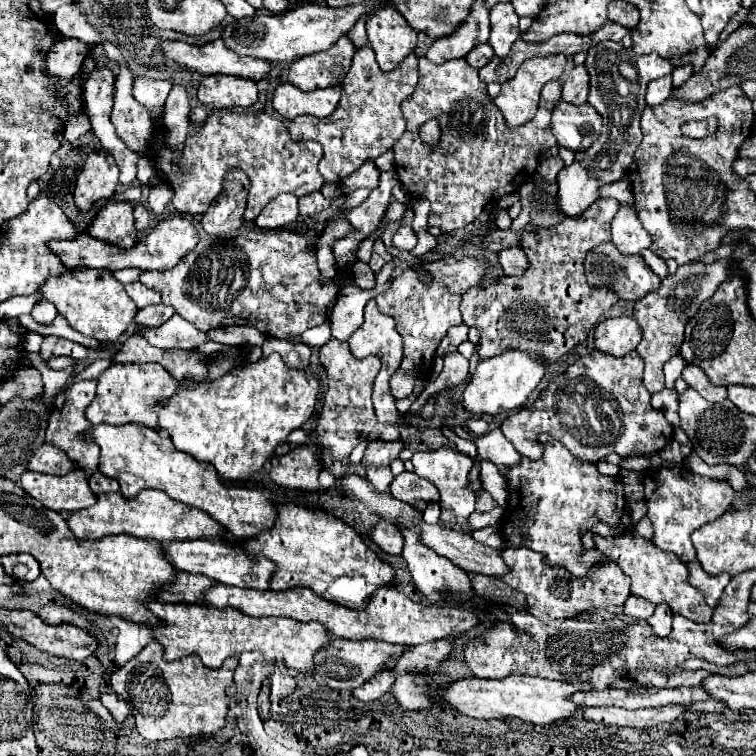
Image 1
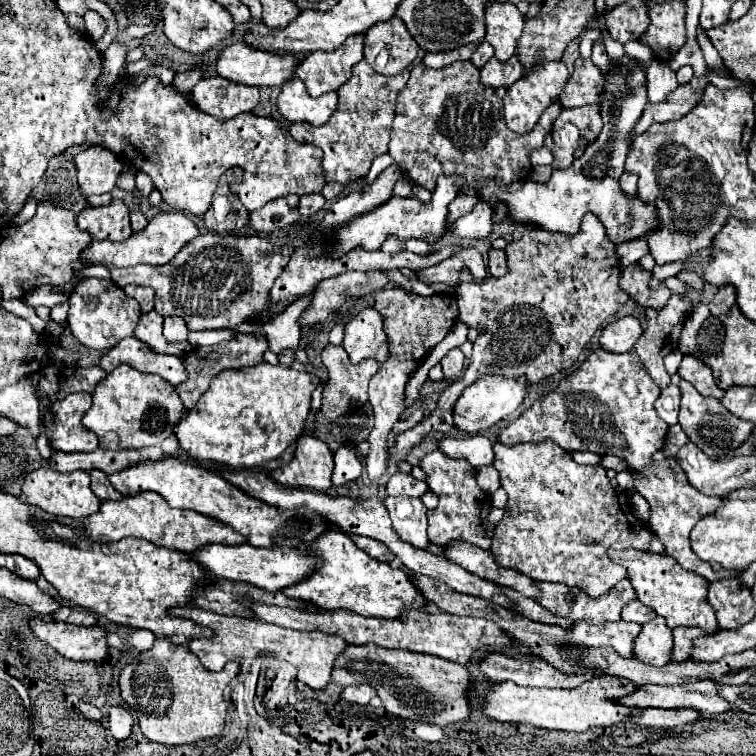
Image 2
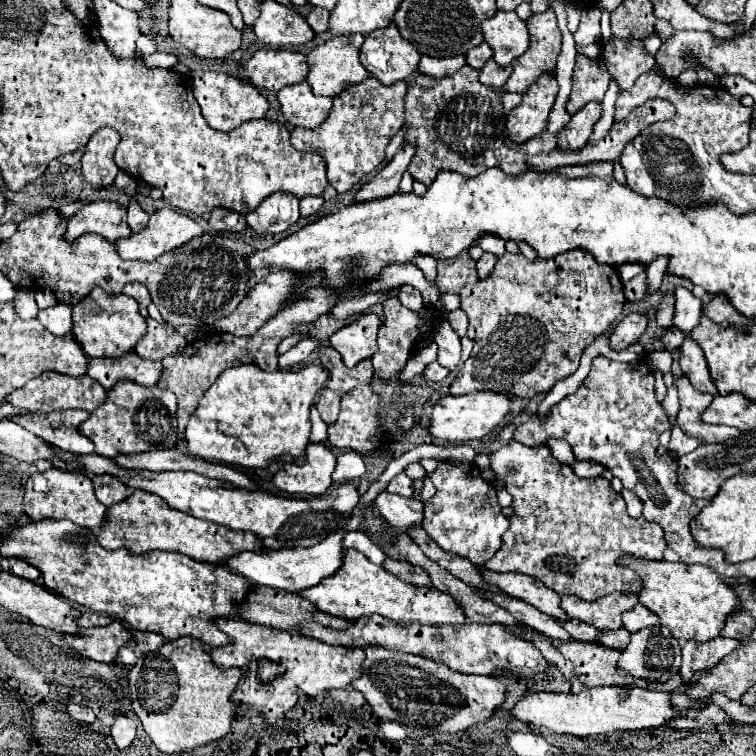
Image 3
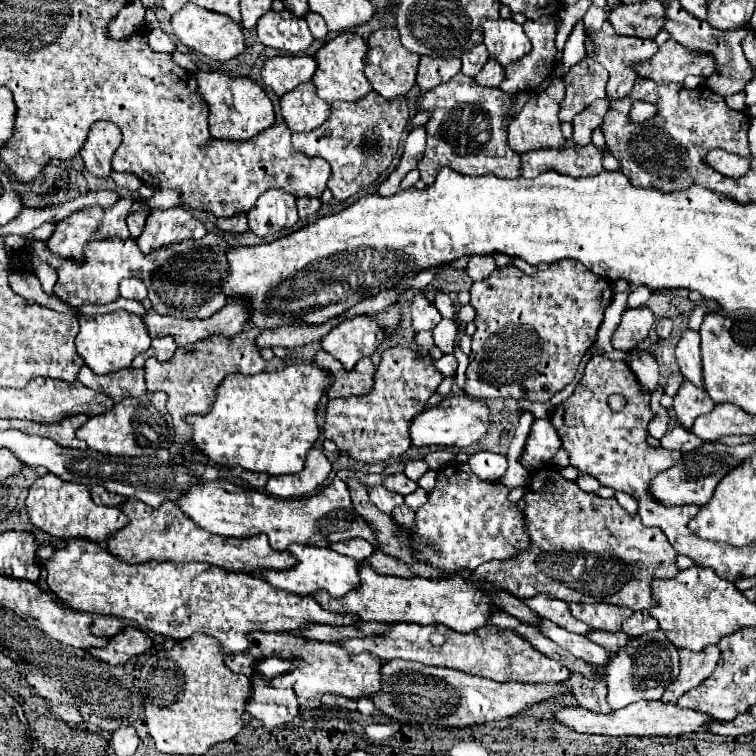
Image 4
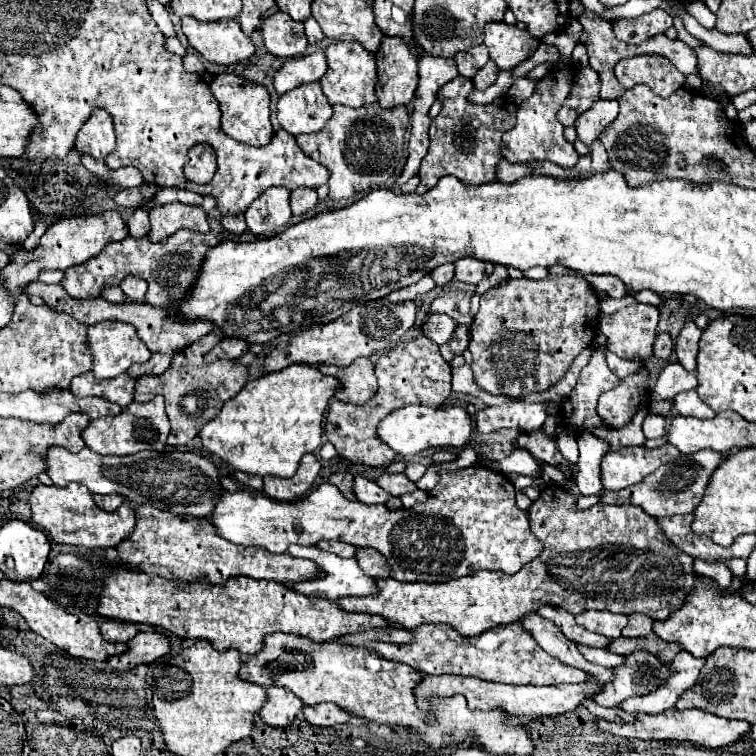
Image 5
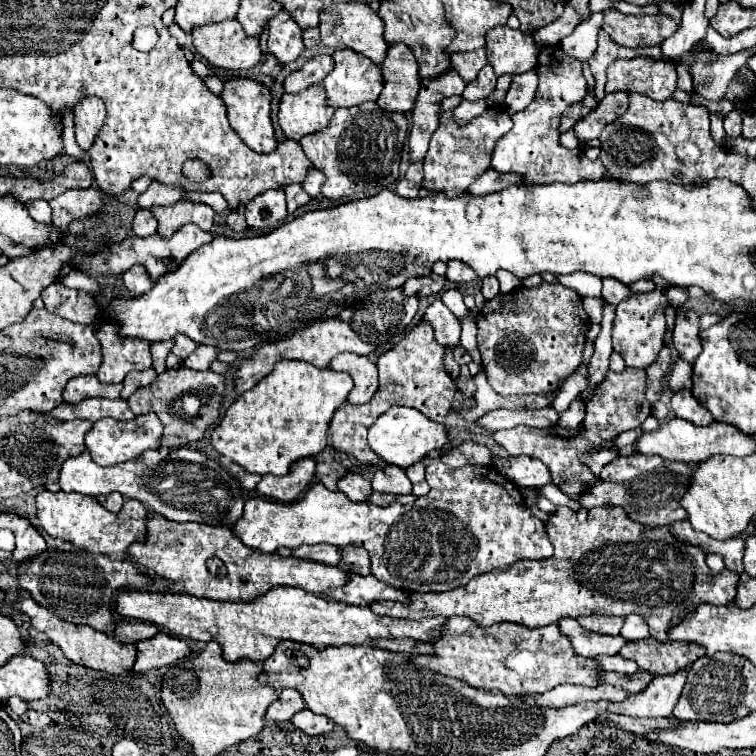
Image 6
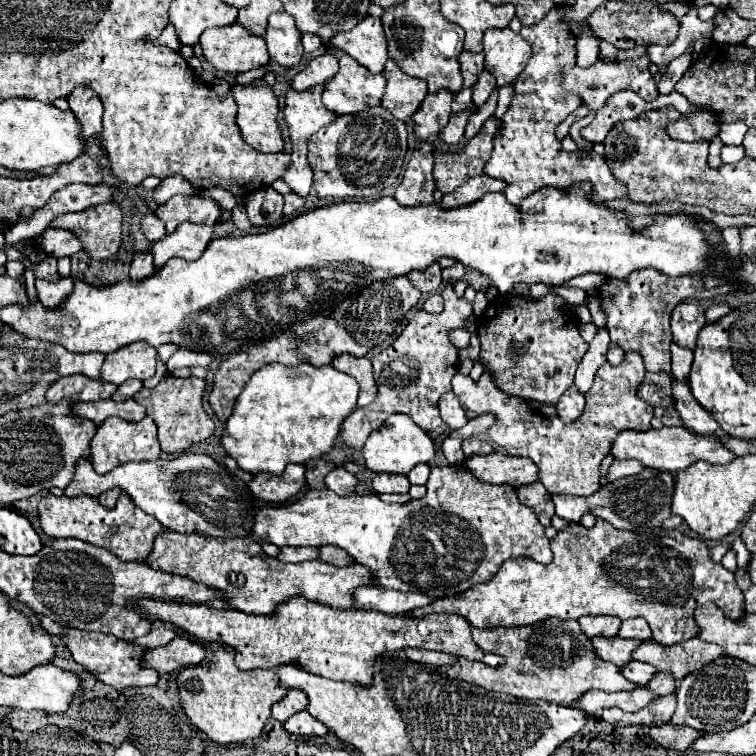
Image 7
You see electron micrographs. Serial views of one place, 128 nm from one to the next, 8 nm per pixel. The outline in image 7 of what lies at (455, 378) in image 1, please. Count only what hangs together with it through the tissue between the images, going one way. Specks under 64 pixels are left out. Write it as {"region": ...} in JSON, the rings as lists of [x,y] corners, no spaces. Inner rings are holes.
{"region":[[[432,294],[424,300],[424,306],[422,306],[428,314],[440,314],[442,312],[442,296],[440,294]],[[462,328],[450,330],[448,336],[450,336],[450,342],[452,342],[456,348],[466,348],[468,342],[470,342],[470,334],[468,334],[466,330],[462,330]]]}

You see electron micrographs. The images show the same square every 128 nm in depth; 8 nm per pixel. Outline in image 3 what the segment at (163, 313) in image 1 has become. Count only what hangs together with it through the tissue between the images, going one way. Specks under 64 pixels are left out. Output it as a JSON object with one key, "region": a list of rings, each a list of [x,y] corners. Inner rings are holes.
{"region":[[[150,316],[146,318],[146,324],[148,324],[148,330],[134,348],[138,356],[148,358],[148,360],[162,360],[166,356],[172,356],[184,350],[186,338],[182,334],[168,336],[164,328]]]}

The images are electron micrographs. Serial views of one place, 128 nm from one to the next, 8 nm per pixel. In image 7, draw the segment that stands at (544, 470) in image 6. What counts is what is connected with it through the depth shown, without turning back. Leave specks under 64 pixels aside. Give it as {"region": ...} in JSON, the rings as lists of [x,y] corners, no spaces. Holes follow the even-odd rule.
{"region":[[[492,452],[488,456],[472,456],[464,464],[478,480],[492,484],[510,484],[514,488],[538,482],[540,472],[532,460],[500,452]]]}

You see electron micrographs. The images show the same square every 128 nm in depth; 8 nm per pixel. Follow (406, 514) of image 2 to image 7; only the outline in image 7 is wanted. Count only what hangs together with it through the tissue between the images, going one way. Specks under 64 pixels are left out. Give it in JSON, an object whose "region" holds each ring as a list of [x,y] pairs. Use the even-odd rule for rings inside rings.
{"region":[[[334,468],[332,472],[326,474],[324,480],[332,492],[338,492],[338,496],[350,496],[356,492],[358,486],[358,478],[344,468]]]}

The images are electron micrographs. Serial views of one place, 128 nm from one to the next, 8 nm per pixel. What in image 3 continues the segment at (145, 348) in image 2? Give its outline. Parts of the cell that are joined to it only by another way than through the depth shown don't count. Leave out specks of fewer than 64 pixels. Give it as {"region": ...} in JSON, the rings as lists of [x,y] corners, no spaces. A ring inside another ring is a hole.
{"region":[[[130,350],[122,358],[92,358],[88,362],[86,374],[92,376],[94,380],[98,380],[104,388],[112,388],[112,384],[122,378],[136,380],[142,386],[152,386],[152,384],[156,386],[162,372],[164,372],[164,368],[158,360],[156,362],[144,360],[144,358],[136,356],[134,350]]]}

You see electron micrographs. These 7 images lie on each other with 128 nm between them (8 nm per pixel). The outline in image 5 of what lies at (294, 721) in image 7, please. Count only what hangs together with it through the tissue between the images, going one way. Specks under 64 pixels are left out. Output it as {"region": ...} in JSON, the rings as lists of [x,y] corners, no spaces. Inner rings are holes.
{"region":[[[322,702],[316,706],[304,706],[304,718],[314,726],[326,728],[326,726],[348,722],[352,716],[344,708],[340,710],[340,706],[334,706],[330,702]]]}

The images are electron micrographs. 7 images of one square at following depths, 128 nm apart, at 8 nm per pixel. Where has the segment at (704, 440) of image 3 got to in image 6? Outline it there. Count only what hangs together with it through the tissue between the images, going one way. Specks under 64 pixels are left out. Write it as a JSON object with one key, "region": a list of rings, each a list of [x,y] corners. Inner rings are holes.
{"region":[[[682,390],[682,392],[674,392],[672,396],[672,410],[678,418],[684,418],[684,420],[690,420],[694,424],[700,424],[700,426],[708,426],[710,422],[714,422],[712,414],[700,406],[696,402],[696,398],[692,396],[690,390]]]}

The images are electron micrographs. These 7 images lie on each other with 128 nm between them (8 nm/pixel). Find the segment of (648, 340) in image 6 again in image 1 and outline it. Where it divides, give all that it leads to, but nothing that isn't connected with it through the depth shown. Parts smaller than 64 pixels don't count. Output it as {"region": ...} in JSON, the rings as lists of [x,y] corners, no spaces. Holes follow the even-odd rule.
{"region":[[[628,316],[604,320],[596,326],[594,332],[594,346],[600,352],[612,356],[626,356],[638,346],[640,340],[642,340],[640,326]]]}

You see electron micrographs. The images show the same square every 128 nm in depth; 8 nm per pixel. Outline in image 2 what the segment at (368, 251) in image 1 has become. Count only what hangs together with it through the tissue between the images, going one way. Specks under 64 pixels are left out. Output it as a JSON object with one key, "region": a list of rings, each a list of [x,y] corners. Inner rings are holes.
{"region":[[[440,176],[438,184],[436,184],[436,190],[432,192],[432,200],[428,204],[422,204],[414,196],[410,196],[410,198],[396,198],[396,196],[392,196],[380,208],[376,208],[376,210],[360,216],[360,218],[348,222],[348,226],[342,226],[334,234],[334,256],[338,258],[338,256],[346,254],[348,250],[352,250],[356,246],[362,246],[364,250],[380,250],[382,242],[390,234],[398,236],[400,242],[404,242],[408,238],[424,238],[424,236],[426,236],[428,242],[438,240],[446,232],[446,228],[448,228],[448,222],[446,222],[448,204],[452,202],[454,194],[460,192],[460,188],[464,188],[464,184],[460,184],[460,180],[456,180],[456,176]]]}

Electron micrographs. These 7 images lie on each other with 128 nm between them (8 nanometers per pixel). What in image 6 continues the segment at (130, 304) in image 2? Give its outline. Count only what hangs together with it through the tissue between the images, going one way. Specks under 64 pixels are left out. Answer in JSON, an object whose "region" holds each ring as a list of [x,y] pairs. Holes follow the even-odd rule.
{"region":[[[100,324],[96,328],[96,338],[102,344],[102,364],[96,374],[100,382],[122,382],[130,370],[152,366],[148,340],[120,336],[120,328],[116,324]]]}

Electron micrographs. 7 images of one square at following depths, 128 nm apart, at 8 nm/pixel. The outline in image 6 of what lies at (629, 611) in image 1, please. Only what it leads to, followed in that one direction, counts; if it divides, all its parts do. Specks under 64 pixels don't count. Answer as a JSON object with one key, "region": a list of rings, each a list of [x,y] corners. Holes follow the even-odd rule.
{"region":[[[632,614],[632,616],[626,618],[620,634],[622,634],[626,640],[630,640],[630,642],[632,642],[632,640],[642,640],[642,638],[648,638],[648,636],[650,636],[646,620],[644,620],[642,616],[636,616],[636,614]]]}

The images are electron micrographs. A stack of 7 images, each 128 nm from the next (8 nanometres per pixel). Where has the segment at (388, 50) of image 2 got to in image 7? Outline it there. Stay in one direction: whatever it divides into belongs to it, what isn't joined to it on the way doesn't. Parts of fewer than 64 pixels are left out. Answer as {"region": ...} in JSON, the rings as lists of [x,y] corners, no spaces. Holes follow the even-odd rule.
{"region":[[[394,60],[386,62],[382,72],[388,80],[386,92],[382,96],[382,106],[398,120],[408,120],[422,104],[428,88],[424,80],[406,74]]]}

